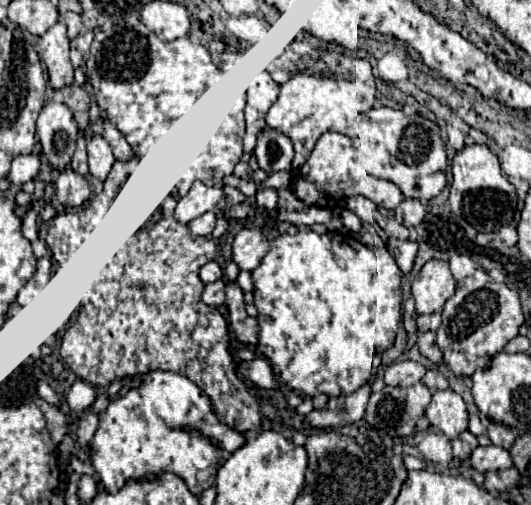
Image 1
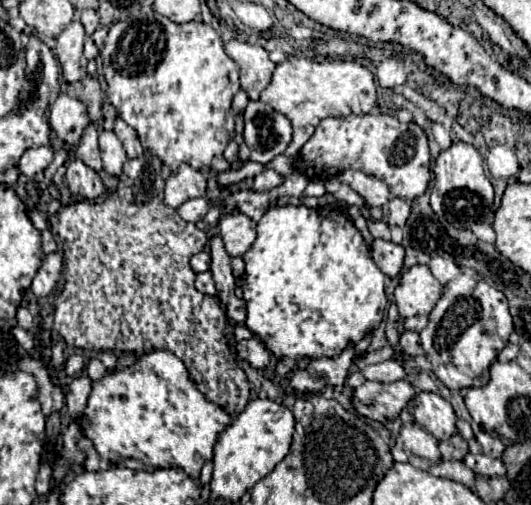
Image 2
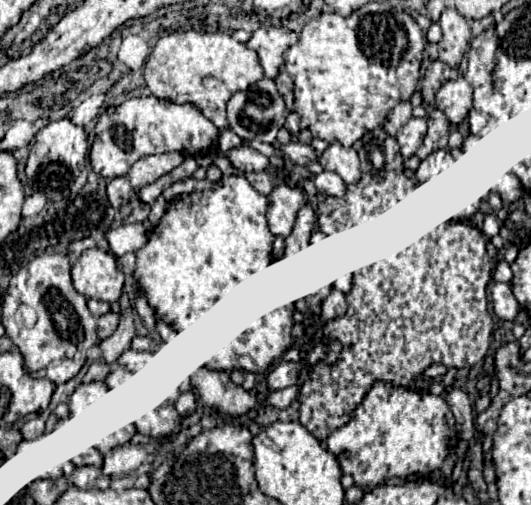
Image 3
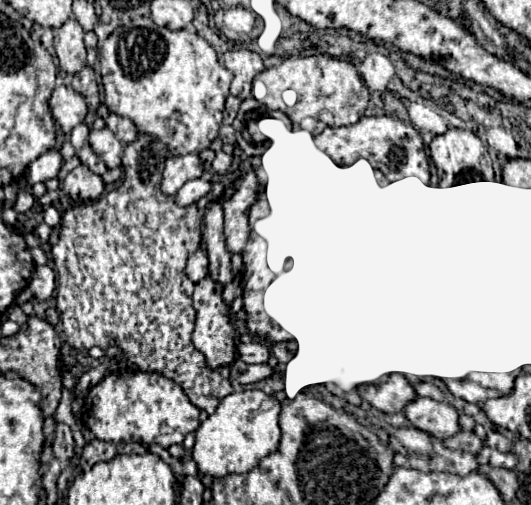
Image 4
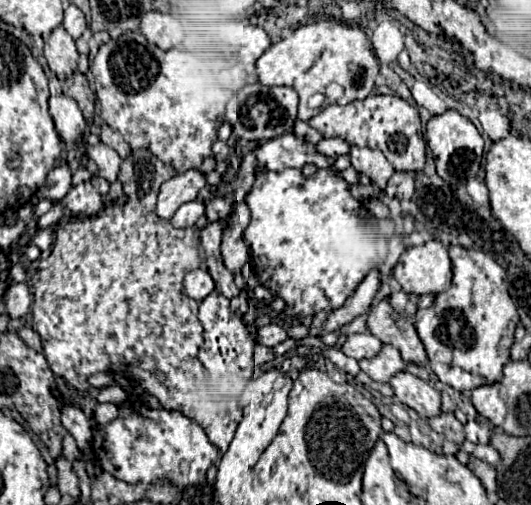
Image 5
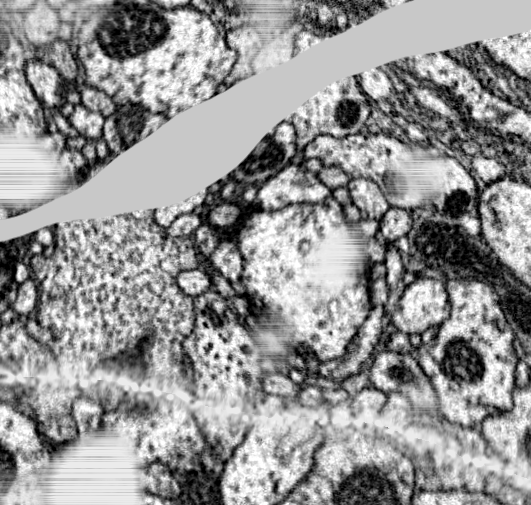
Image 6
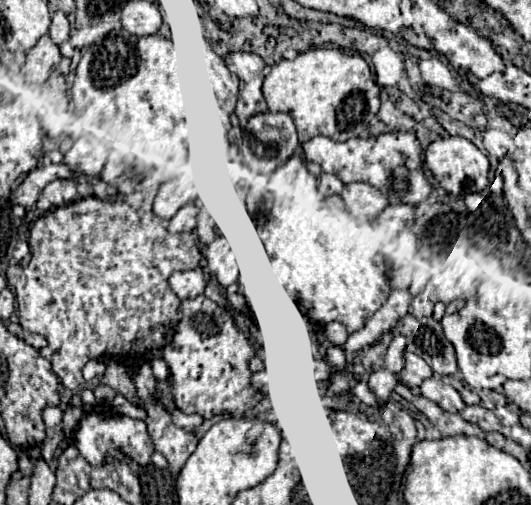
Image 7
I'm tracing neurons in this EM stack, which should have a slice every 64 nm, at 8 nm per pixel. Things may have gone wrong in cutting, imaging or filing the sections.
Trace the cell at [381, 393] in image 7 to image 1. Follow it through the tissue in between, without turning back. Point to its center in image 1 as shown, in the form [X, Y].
[400, 374]

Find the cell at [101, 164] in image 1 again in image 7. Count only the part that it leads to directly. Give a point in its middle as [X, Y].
[89, 159]

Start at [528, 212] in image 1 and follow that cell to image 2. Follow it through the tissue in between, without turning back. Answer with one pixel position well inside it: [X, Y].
[530, 235]

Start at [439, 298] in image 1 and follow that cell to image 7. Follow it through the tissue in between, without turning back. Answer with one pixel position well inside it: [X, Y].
[455, 275]

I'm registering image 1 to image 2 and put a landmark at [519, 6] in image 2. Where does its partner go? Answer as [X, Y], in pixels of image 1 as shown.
[513, 5]

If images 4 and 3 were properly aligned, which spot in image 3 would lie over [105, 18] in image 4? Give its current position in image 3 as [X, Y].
[419, 6]

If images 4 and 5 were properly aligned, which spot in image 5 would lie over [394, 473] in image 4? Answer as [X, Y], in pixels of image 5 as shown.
[383, 440]

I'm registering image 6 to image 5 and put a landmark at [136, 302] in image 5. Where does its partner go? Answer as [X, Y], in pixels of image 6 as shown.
[136, 295]

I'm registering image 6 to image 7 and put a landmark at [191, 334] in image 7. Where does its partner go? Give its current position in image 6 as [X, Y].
[203, 325]

